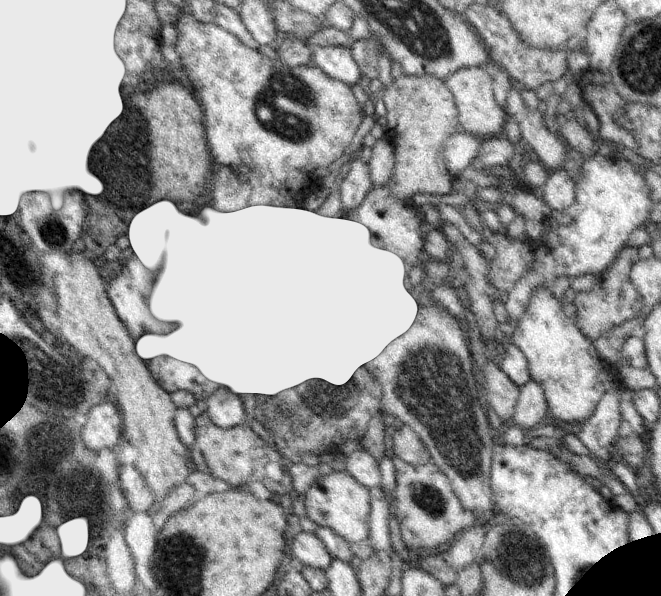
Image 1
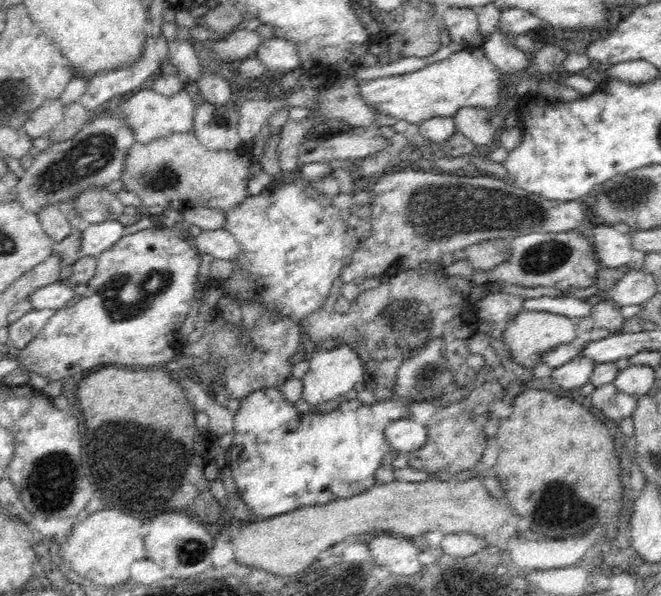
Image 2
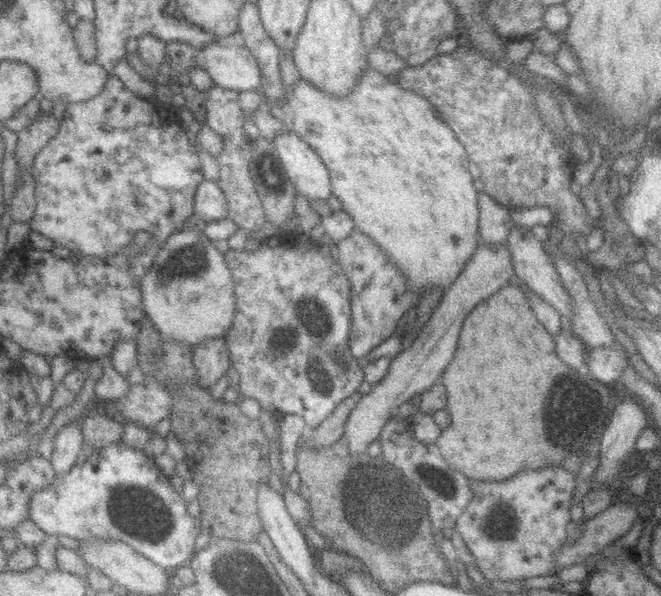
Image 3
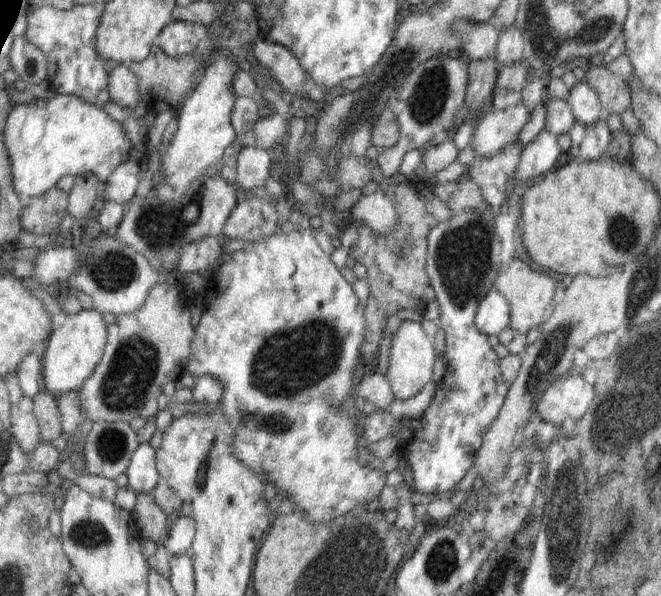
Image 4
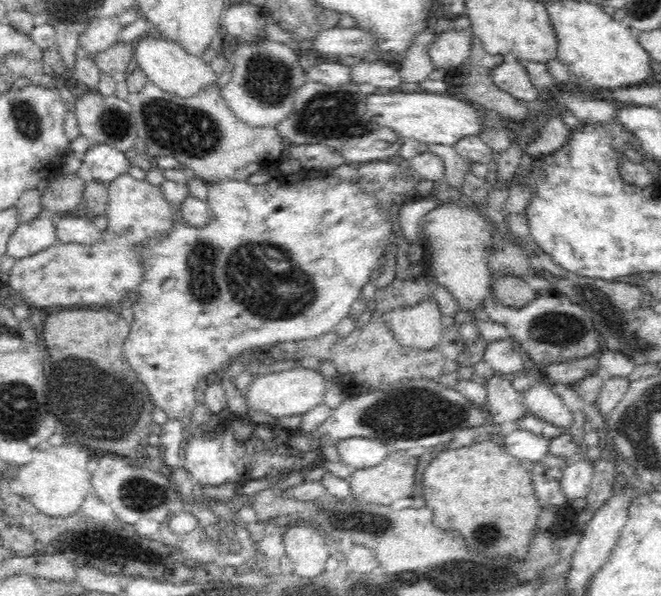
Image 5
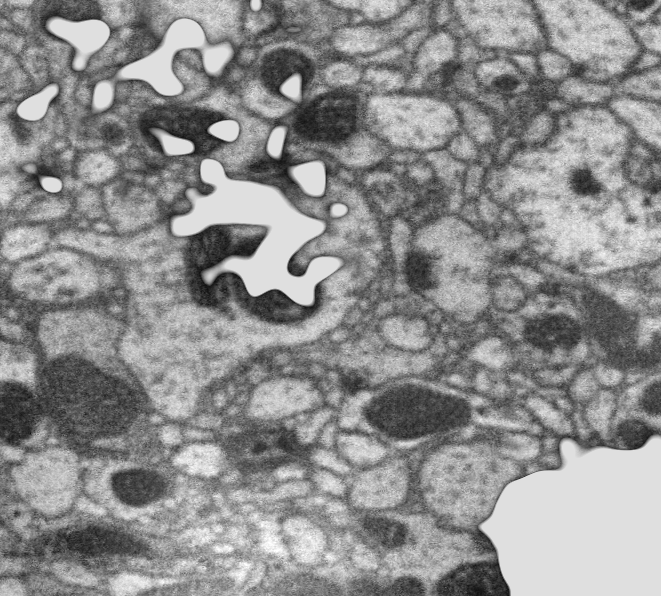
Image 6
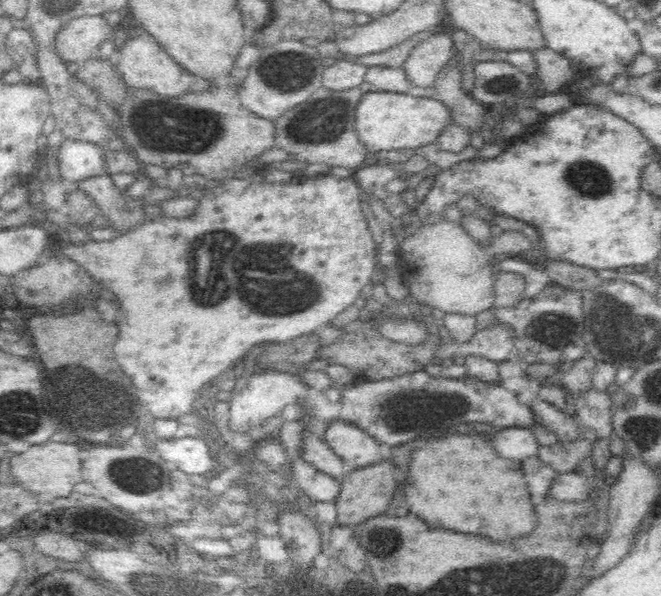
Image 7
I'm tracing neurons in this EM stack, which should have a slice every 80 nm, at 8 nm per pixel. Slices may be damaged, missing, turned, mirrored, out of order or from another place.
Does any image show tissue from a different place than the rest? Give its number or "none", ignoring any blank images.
3

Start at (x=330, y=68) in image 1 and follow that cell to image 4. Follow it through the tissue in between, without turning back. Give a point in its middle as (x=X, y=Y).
(x=142, y=474)

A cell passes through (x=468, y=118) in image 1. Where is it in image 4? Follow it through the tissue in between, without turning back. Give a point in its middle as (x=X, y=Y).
(x=72, y=351)

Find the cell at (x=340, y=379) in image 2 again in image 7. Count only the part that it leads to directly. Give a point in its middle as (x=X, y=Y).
(x=265, y=394)

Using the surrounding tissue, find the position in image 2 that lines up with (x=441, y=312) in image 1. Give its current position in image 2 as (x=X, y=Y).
(x=371, y=183)

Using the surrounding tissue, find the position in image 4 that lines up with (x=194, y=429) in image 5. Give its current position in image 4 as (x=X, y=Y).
(x=406, y=478)

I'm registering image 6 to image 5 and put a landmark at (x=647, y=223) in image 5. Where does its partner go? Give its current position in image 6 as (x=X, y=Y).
(x=643, y=214)

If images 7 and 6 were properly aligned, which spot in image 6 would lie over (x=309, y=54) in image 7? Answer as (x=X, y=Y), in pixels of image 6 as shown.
(x=309, y=53)

